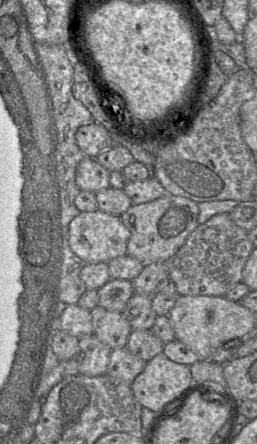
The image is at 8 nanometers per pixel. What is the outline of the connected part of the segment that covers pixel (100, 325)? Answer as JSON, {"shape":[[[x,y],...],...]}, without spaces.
{"shape":[[[97,305],[91,310],[93,335],[111,349],[126,347],[132,328],[122,312]]]}

